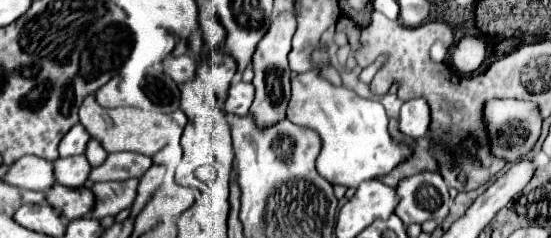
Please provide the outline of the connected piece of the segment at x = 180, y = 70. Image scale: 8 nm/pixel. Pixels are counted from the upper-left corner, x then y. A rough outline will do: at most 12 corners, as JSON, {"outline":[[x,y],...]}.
{"outline":[[192,55],[168,57],[166,71],[178,85],[196,77]]}

